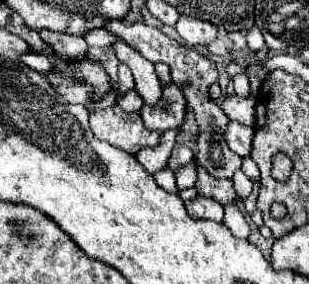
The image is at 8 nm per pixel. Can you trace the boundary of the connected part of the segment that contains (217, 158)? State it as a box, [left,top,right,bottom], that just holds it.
[107,22,243,178]

